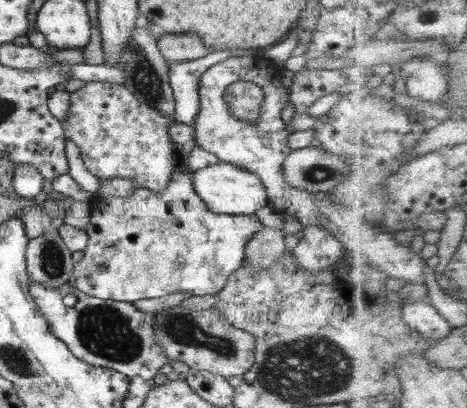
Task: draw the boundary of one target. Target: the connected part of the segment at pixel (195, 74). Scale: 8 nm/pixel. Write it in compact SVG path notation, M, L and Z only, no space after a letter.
M214 50L206 57L181 64L169 63L169 81L175 99L174 119L194 128L199 114L199 79L209 67L234 57L231 50Z

